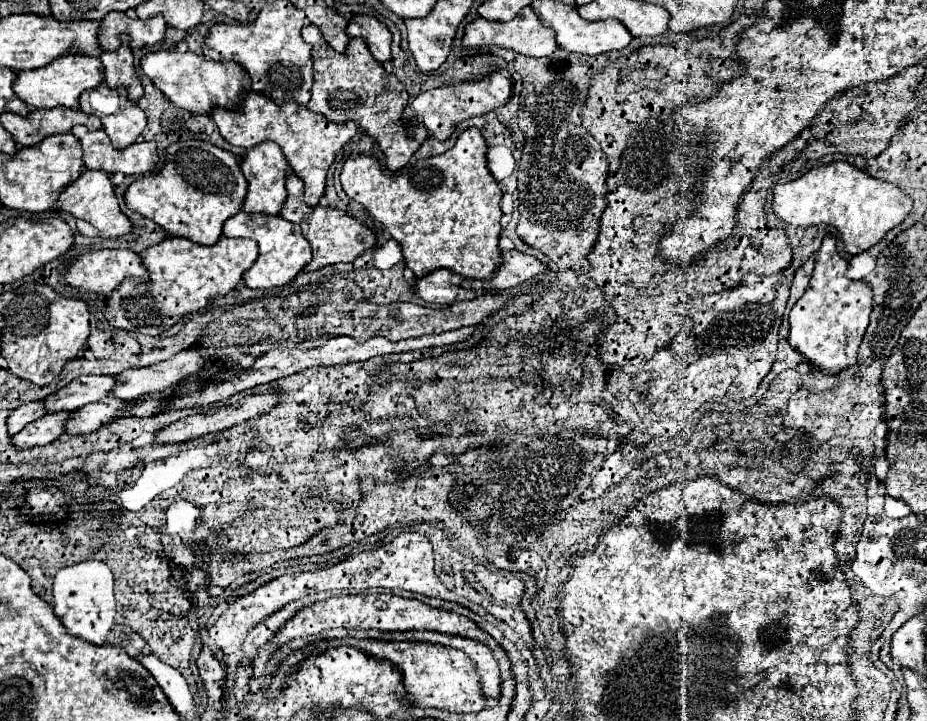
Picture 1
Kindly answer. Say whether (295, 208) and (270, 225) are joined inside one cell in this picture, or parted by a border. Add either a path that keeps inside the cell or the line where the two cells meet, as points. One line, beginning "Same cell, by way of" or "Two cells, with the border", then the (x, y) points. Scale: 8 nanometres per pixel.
Two cells, with the border (279, 215), (294, 224), (298, 224), (302, 234), (310, 243), (312, 259), (304, 266), (303, 271)

